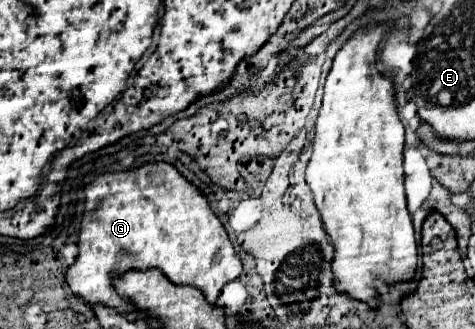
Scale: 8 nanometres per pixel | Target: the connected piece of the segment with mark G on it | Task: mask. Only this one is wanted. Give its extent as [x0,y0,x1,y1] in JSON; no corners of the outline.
[66,161,242,313]

